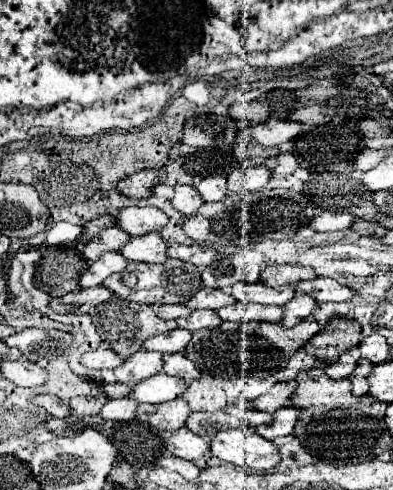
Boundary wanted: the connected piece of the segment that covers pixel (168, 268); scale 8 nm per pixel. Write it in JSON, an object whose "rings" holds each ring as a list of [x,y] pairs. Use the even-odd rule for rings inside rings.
{"rings":[[[167,258],[163,264],[129,262],[123,272],[105,278],[103,286],[115,292],[117,296],[137,304],[183,304],[201,288],[201,274],[189,262],[175,258]]]}

